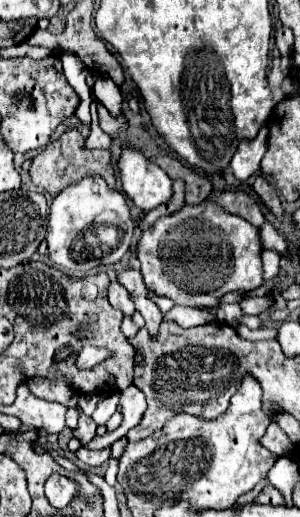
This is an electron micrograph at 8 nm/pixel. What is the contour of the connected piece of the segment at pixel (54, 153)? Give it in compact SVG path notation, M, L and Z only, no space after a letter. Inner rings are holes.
M66 130L60 140L48 144L46 150L42 150L36 158L32 158L30 176L32 176L32 182L42 192L48 192L48 194L58 194L86 176L102 176L110 188L114 188L114 182L116 182L114 168L110 162L110 152L108 150L84 150L84 138L76 130Z

